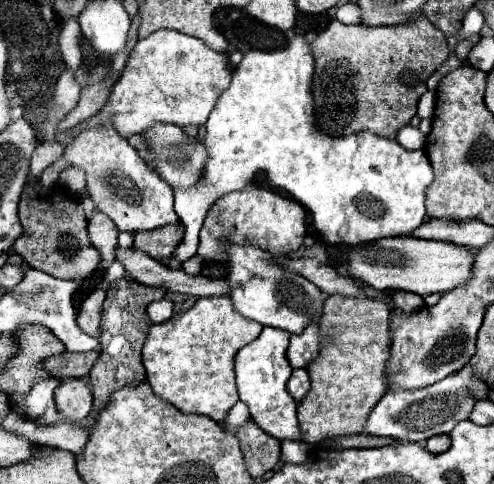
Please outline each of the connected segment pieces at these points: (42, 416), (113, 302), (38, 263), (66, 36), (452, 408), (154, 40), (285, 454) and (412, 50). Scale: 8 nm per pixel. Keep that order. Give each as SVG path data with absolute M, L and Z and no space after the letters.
M44 380L32 388L26 398L26 416L38 424L60 424L60 414L54 406L56 380Z
M122 278L110 284L104 300L104 312L102 312L102 334L100 334L102 350L100 350L98 362L94 364L88 376L92 384L92 394L94 394L94 408L84 422L86 430L92 428L96 414L108 402L112 392L124 386L138 386L146 380L146 372L142 366L142 346L148 338L148 328L152 324L146 316L146 308L150 302L164 298L164 294L166 294L166 288L140 286L138 282L128 278Z
M30 182L26 192L28 194L24 194L18 204L18 218L24 232L14 242L16 254L20 254L30 268L48 272L56 278L84 280L90 272L98 268L102 258L100 252L92 248L92 242L88 238L88 220L84 216L82 204L72 202L68 196L60 194L64 192L62 186L46 188L40 182Z
M70 20L70 32L62 32L58 38L60 44L60 54L64 58L64 62L68 64L68 68L76 70L82 54L80 54L80 26L76 20Z
M466 364L456 374L450 374L432 386L420 390L390 390L372 410L364 432L372 436L390 436L402 442L426 442L436 434L448 434L458 422L468 420L476 404L476 398L470 392L474 380L476 368L472 368L472 364Z
M156 30L144 40L138 40L132 50L120 80L114 84L112 94L104 108L74 126L70 132L80 132L90 126L112 126L122 138L146 132L152 124L170 122L176 126L194 124L202 126L214 108L216 96L228 88L232 64L226 54L210 50L202 40L180 34L176 30Z
M290 440L282 442L282 454L280 454L278 468L284 466L284 464L302 464L302 462L306 462L308 450L310 448L308 448L306 442L290 442Z
M424 16L410 18L396 26L348 26L332 20L326 30L312 42L312 54L316 60L314 72L314 100L316 100L316 122L324 132L332 134L354 134L370 130L384 138L394 138L398 128L406 126L416 114L418 98L428 90L426 80L442 66L450 50L446 48L446 36L432 26Z

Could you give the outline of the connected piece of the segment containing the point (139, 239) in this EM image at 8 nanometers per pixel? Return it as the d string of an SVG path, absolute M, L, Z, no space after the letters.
M180 222L168 224L164 228L136 232L134 234L134 248L146 252L154 260L166 260L174 252L174 248L184 238L184 226Z

